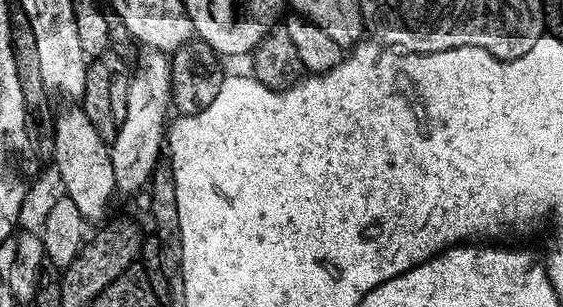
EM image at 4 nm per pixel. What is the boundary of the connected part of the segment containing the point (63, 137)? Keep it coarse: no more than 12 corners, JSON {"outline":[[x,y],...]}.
{"outline":[[80,106],[56,113],[71,202],[103,219],[117,192],[109,144]]}

